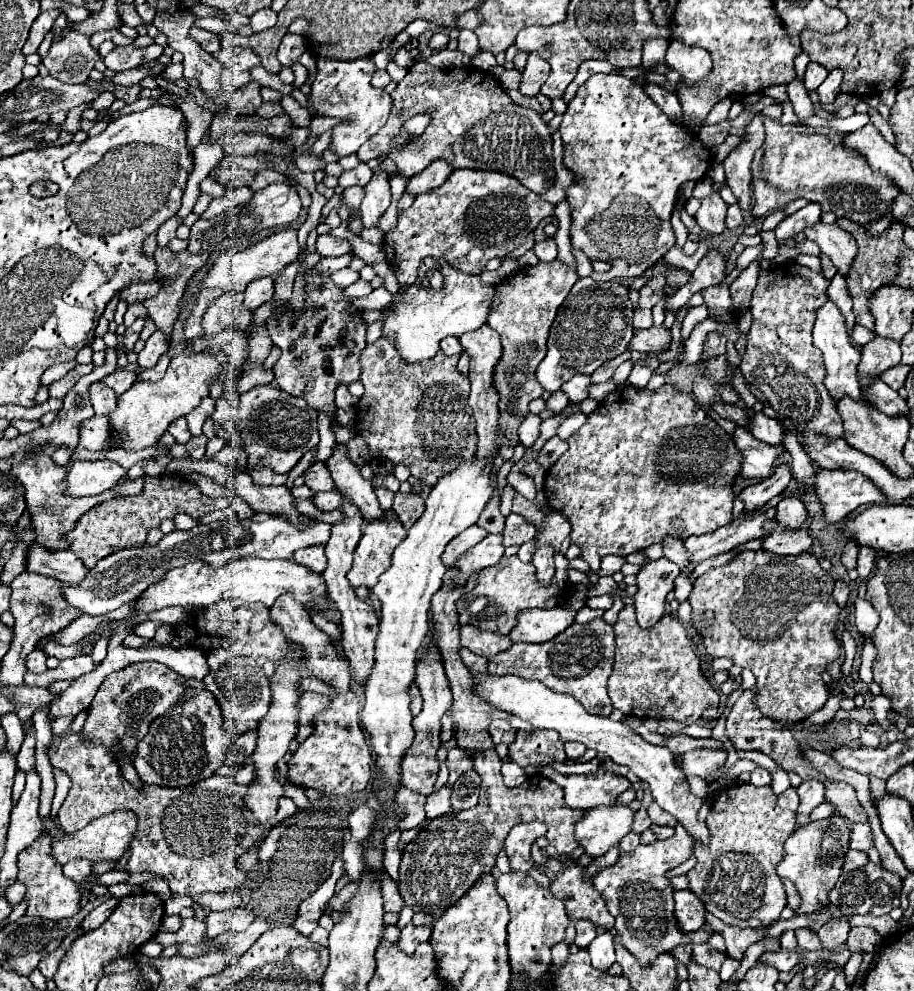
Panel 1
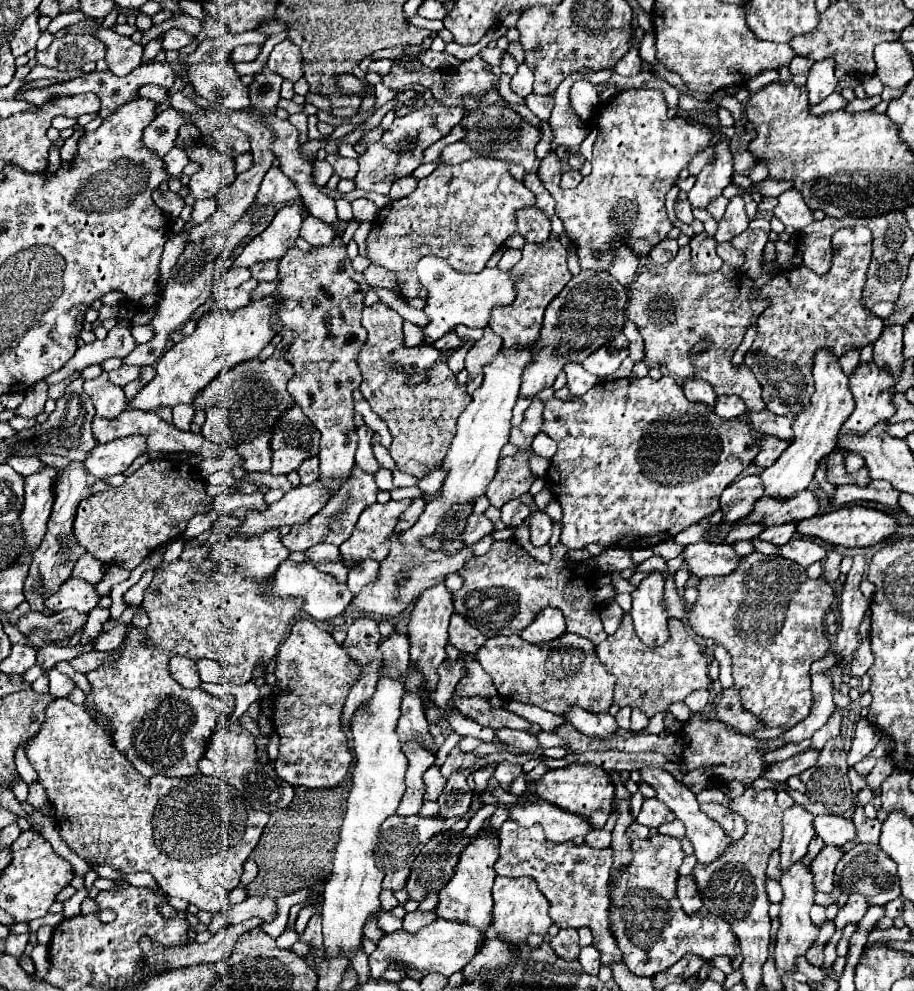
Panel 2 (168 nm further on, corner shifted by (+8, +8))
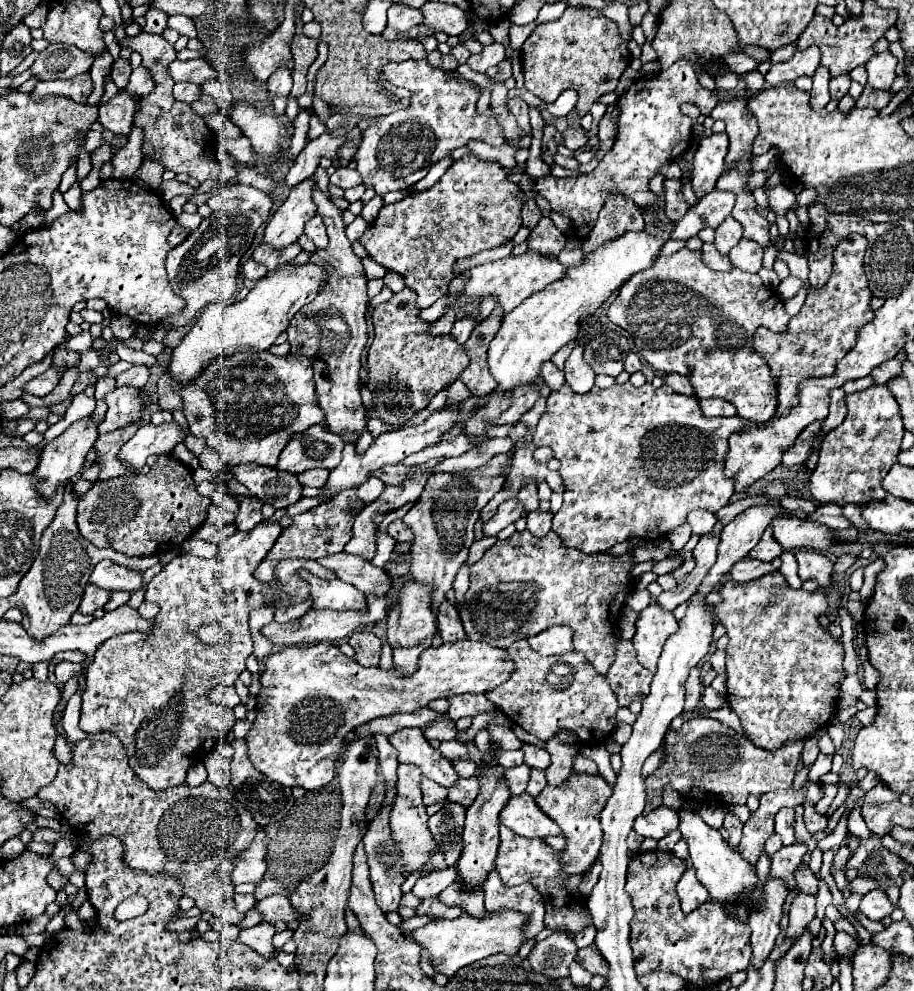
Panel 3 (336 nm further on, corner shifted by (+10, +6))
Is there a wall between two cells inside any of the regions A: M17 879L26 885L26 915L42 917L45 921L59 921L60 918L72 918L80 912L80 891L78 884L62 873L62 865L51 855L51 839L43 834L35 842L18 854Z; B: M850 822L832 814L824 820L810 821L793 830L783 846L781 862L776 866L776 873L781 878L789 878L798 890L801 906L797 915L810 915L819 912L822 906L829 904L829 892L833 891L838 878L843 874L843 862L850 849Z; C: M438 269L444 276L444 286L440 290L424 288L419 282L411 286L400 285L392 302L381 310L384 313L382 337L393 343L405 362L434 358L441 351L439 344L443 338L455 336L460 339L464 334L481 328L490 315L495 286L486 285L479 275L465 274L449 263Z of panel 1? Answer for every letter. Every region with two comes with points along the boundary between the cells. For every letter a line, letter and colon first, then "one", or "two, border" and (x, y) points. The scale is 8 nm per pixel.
A: one
B: one
C: one

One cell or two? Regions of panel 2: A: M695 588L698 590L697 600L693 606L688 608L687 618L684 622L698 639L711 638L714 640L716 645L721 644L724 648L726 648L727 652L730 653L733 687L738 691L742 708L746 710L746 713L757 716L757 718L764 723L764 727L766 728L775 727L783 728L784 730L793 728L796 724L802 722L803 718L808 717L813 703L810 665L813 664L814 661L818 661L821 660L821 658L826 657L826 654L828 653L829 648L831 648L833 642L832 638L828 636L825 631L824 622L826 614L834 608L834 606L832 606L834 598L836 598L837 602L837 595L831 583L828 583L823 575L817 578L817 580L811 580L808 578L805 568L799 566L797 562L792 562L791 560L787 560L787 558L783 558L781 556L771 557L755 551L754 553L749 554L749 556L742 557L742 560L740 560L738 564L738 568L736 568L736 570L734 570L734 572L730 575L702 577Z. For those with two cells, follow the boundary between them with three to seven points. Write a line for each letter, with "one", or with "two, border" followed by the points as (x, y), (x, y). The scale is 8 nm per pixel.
A: one

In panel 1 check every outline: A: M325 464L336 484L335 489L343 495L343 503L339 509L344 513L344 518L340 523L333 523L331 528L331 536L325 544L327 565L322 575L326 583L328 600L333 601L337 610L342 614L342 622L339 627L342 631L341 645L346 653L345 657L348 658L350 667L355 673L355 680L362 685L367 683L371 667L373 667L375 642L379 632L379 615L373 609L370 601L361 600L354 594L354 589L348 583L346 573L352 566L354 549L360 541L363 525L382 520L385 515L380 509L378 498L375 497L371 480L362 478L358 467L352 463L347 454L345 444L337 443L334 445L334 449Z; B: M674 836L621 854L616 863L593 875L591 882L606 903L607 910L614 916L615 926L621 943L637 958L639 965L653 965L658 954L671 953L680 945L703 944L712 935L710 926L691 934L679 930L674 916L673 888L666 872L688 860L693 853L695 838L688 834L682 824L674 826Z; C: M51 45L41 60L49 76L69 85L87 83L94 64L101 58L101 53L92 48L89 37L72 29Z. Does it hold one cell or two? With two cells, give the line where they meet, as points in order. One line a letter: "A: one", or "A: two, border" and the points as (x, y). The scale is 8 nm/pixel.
A: two, border (343, 497), (346, 496), (359, 509), (364, 523)
B: one
C: one

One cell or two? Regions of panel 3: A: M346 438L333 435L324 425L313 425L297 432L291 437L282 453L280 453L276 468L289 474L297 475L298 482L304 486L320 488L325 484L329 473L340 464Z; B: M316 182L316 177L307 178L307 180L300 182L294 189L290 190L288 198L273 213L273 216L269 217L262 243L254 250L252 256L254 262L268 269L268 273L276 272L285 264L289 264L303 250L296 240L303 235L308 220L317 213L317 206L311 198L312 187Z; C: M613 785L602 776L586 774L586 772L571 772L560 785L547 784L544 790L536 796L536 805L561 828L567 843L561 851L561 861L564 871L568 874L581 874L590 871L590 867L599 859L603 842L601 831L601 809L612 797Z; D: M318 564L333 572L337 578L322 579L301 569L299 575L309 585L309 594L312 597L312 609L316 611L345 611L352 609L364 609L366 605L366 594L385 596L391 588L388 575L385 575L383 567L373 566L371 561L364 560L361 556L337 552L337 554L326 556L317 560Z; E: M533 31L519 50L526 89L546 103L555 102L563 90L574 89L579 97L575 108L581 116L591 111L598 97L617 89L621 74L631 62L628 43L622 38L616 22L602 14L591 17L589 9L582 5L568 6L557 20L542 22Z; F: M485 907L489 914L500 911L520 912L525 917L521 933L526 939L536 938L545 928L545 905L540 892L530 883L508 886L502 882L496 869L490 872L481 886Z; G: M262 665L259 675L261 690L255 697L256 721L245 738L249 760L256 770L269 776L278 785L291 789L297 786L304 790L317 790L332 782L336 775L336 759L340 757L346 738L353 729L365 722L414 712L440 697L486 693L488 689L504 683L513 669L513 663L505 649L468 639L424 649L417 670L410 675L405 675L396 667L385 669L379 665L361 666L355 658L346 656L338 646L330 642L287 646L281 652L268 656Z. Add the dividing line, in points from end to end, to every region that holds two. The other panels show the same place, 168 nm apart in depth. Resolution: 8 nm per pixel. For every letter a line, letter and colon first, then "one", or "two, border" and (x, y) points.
A: two, border (331, 470), (324, 467), (314, 467), (296, 474)
B: two, border (295, 242), (293, 241), (278, 251), (267, 243), (262, 243)
C: one
D: two, border (337, 578), (352, 583), (365, 594)
E: one
F: one
G: one

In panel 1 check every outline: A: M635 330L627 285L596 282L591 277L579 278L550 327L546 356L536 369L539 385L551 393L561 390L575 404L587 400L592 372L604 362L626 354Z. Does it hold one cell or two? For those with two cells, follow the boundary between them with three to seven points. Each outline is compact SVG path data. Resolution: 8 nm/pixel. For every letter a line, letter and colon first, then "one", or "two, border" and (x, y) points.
A: two, border (590, 375), (578, 373), (570, 377), (560, 387), (561, 389)

